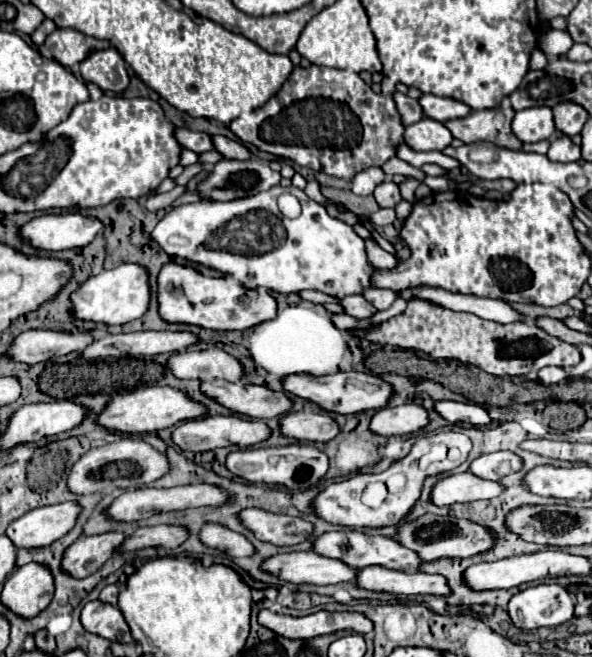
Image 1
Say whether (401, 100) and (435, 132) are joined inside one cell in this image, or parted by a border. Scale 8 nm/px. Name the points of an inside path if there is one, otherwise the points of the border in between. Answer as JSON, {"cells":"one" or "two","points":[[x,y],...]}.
{"cells":"two","points":[[406,126],[412,125],[413,123],[417,123],[417,121],[421,121],[421,119],[424,118]]}

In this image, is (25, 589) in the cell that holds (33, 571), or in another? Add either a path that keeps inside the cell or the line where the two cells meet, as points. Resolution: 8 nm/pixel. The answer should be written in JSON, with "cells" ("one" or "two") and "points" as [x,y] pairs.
{"cells":"one","points":[[22,579]]}

